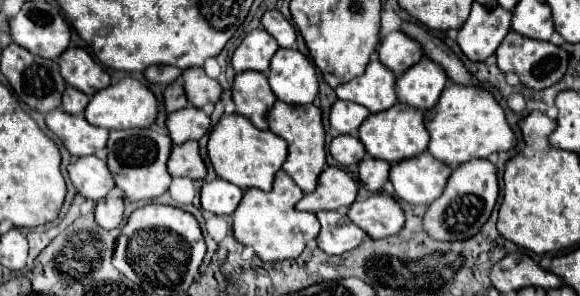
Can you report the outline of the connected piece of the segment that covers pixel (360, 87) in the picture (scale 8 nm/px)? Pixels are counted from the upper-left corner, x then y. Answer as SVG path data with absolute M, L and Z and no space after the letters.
M372 58L362 76L336 88L336 96L340 100L362 104L370 112L382 112L396 104L394 82L396 76L388 68L384 68L378 58Z

